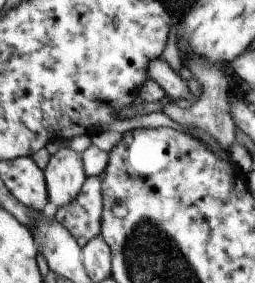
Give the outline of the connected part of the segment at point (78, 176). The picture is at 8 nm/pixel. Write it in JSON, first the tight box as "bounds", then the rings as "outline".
{"bounds":[45,147,88,208],"outline":[[[72,147],[62,148],[51,155],[45,174],[50,201],[58,208],[70,205],[81,194],[88,181],[84,156]]]}

